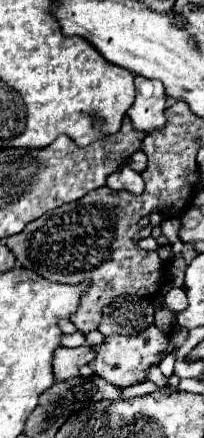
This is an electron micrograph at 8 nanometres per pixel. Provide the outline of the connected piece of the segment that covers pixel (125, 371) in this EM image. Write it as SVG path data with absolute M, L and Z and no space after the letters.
M152 323L144 331L134 333L134 335L108 335L108 337L104 337L104 343L94 345L92 351L96 353L96 357L88 365L94 371L94 375L98 375L98 377L106 379L108 383L124 389L124 387L138 385L142 381L146 381L148 369L158 365L160 359L164 359L168 353L172 353L174 351L174 343L170 341L168 333L160 331Z

